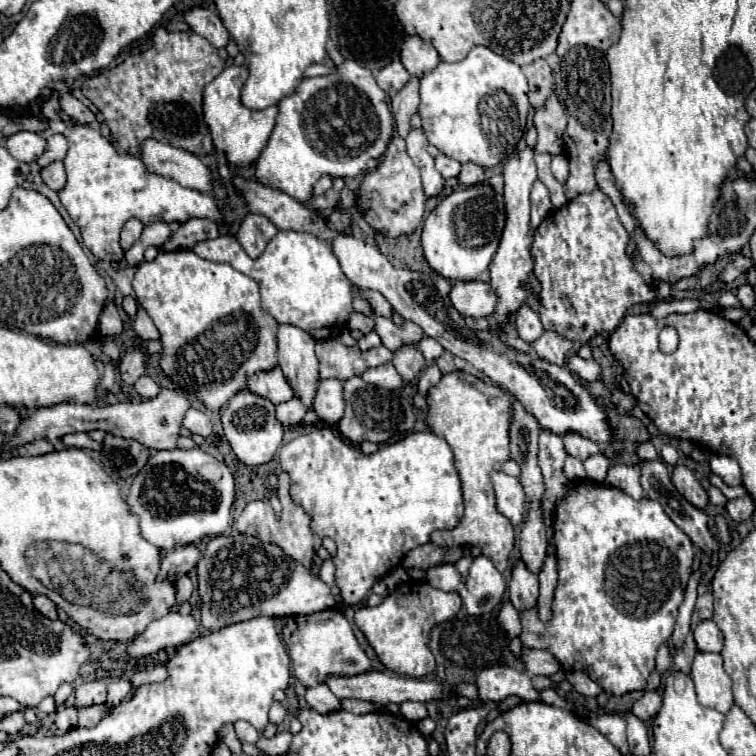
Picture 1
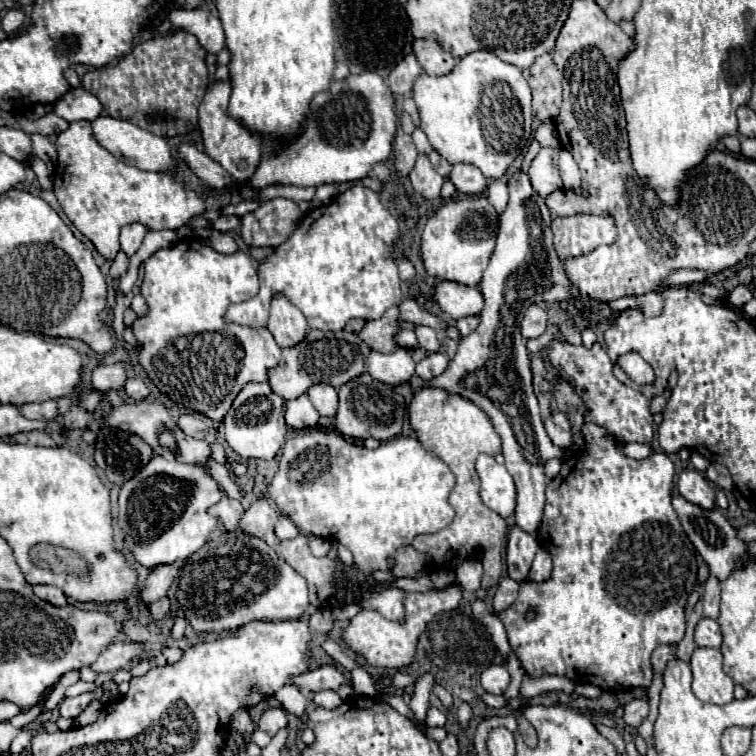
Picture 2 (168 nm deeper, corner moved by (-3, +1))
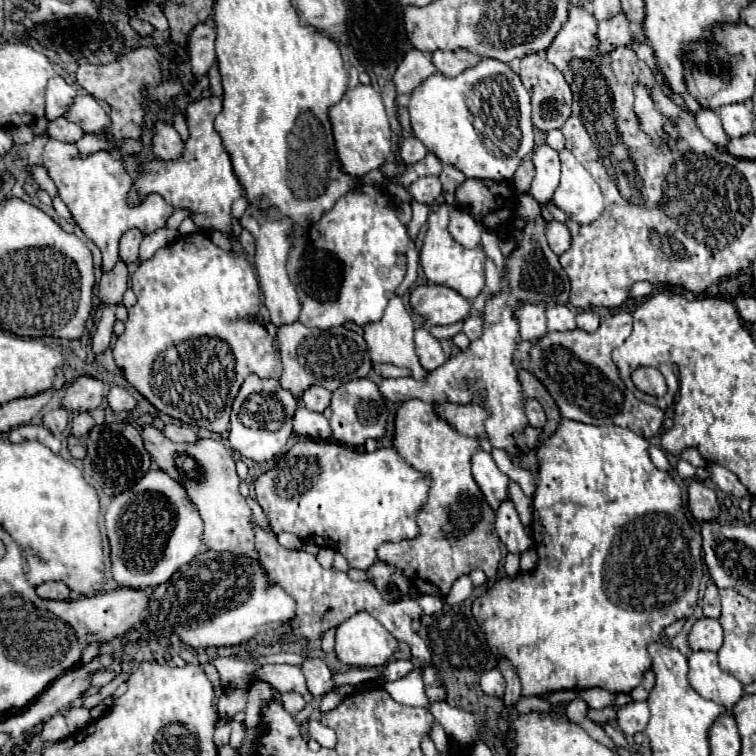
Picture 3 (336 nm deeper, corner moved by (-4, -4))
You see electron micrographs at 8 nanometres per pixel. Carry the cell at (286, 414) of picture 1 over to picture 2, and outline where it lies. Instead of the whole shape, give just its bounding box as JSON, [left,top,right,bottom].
[286,394,320,430]

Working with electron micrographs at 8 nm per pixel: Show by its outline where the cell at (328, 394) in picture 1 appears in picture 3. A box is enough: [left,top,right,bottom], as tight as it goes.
[303,385,331,413]

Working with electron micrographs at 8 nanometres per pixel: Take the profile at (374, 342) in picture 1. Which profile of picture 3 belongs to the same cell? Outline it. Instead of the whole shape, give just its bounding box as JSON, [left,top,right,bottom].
[415,325,445,371]

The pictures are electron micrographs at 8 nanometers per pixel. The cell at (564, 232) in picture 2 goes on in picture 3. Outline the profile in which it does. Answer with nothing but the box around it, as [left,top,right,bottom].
[547,221,571,255]

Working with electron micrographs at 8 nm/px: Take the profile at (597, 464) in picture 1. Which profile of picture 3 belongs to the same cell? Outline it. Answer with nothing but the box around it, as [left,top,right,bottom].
[649,447,673,471]

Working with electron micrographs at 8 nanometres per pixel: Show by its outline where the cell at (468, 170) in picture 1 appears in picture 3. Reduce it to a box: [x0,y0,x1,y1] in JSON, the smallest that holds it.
[439,165,465,193]

